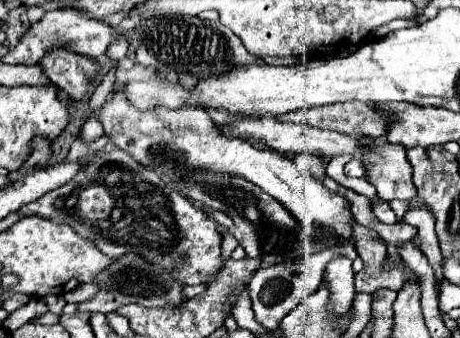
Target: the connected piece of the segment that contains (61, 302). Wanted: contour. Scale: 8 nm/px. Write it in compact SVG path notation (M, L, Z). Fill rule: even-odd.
M48 295L44 297L48 310L52 313L60 315L62 308L64 308L66 301L63 295Z

